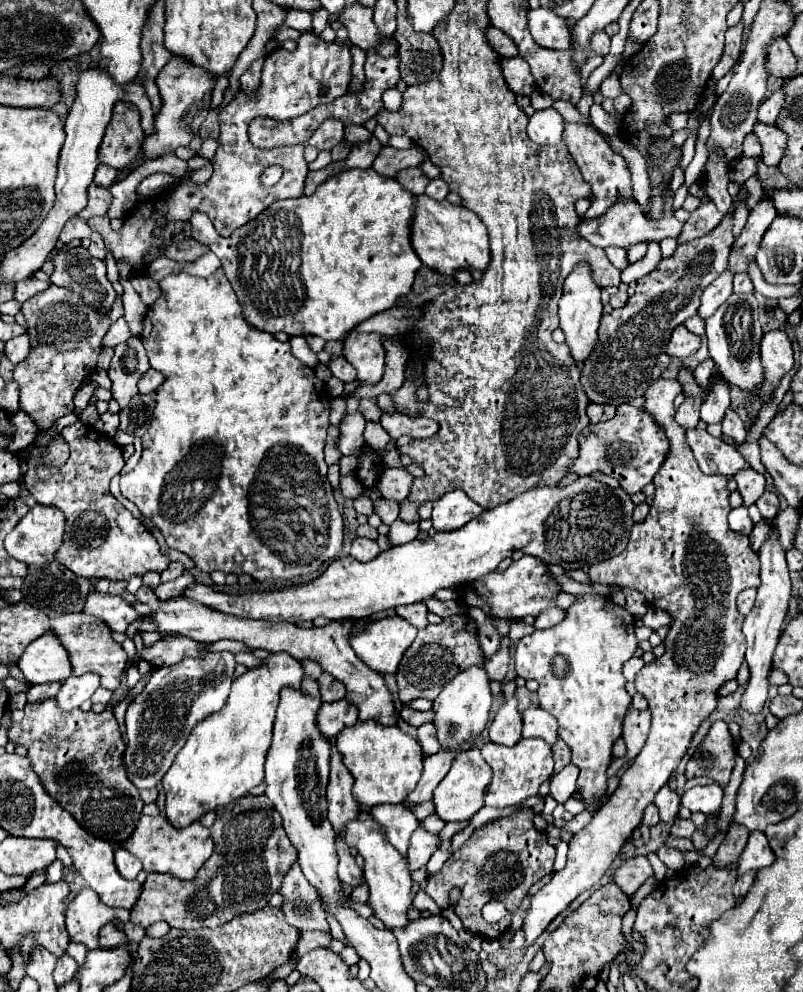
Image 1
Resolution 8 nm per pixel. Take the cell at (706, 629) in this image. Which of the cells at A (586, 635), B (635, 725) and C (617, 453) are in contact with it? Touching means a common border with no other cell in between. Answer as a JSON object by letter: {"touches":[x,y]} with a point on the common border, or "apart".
{"A":{"touches":[603,802]},"B":{"touches":[647,735]},"C":{"touches":[664,433]}}

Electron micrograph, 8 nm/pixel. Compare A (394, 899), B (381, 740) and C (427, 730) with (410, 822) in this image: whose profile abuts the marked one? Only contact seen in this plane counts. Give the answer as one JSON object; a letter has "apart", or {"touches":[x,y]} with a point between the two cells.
{"A":{"touches":[387,837]},"B":{"touches":[386,804]},"C":"apart"}

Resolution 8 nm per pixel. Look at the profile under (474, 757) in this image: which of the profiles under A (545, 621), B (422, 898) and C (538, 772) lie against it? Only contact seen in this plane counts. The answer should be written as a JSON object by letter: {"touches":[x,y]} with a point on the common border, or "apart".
{"A":"apart","B":"apart","C":{"touches":[491,775]}}

